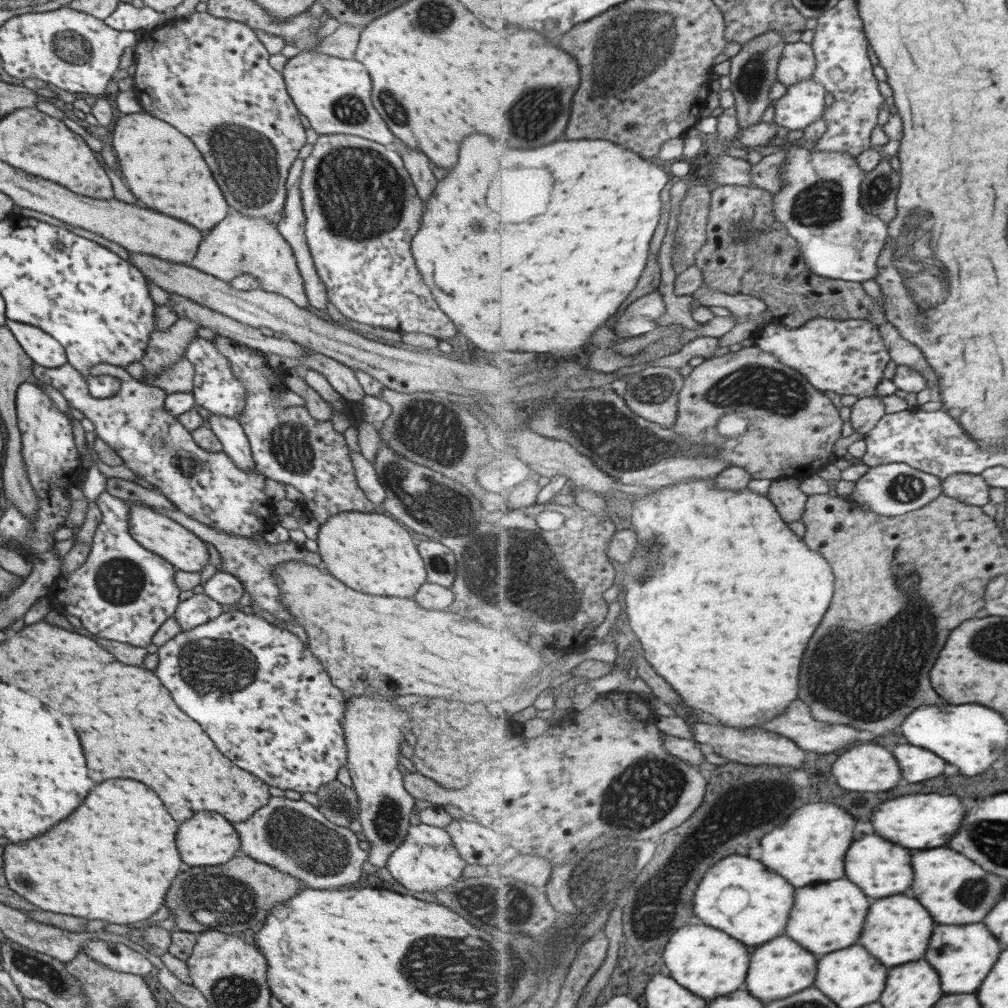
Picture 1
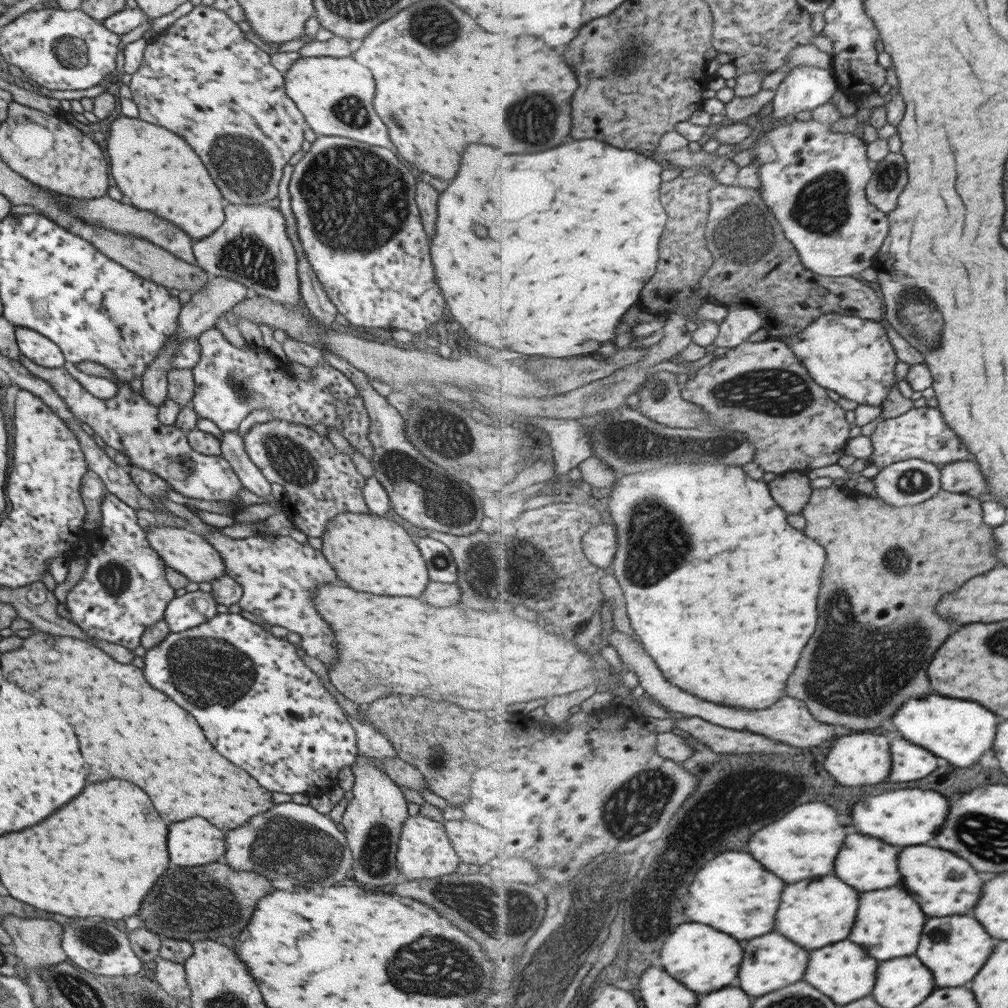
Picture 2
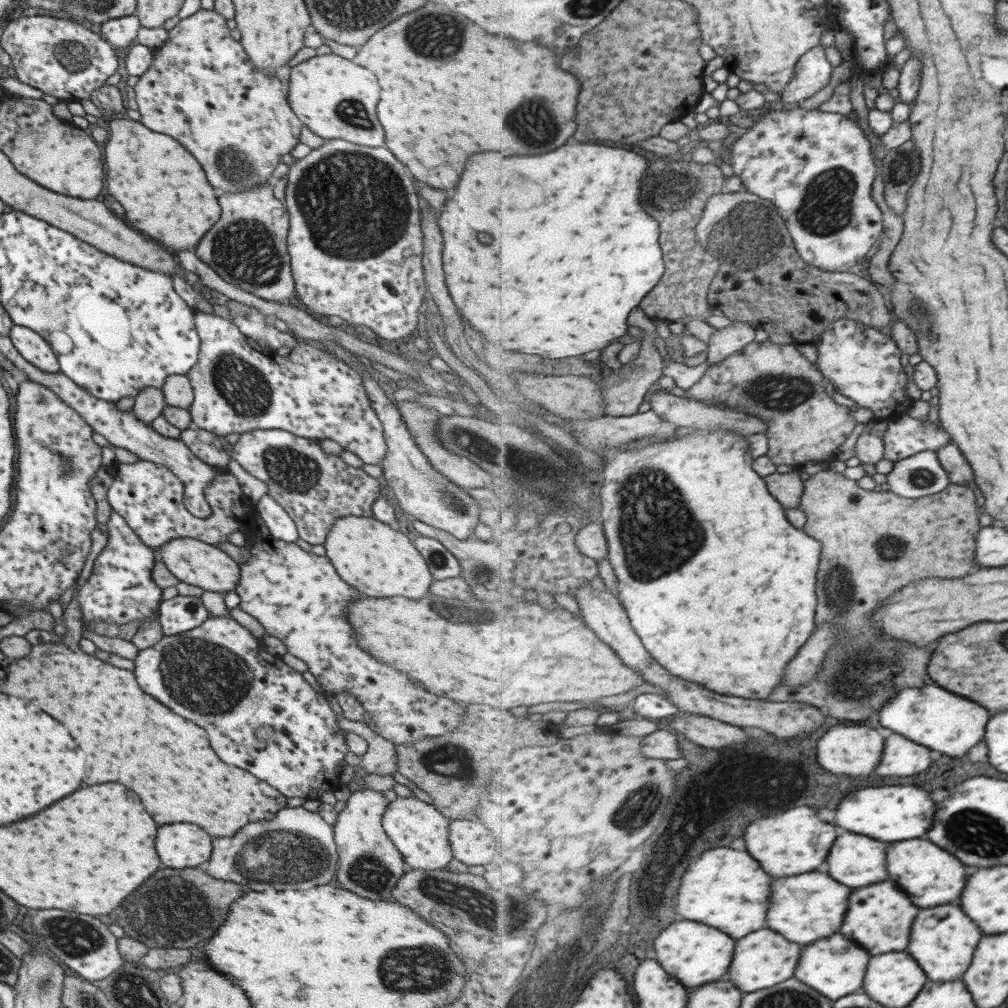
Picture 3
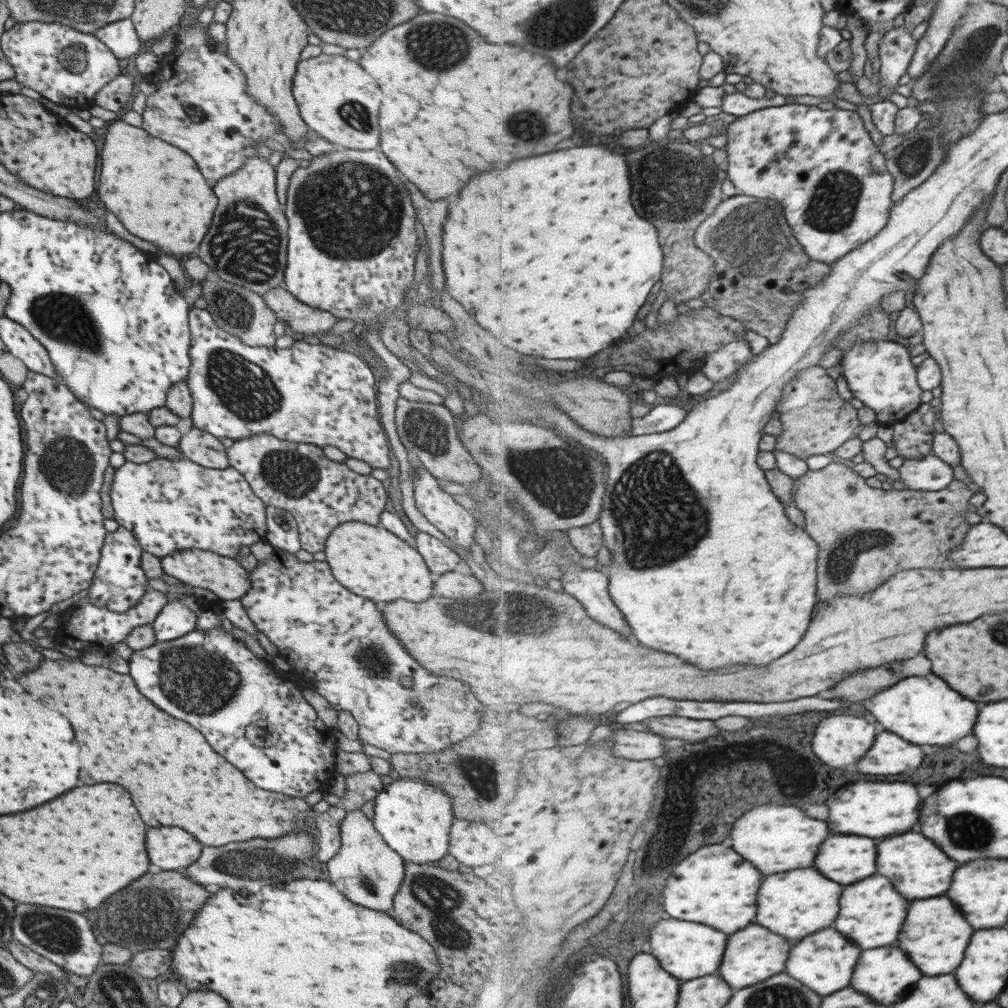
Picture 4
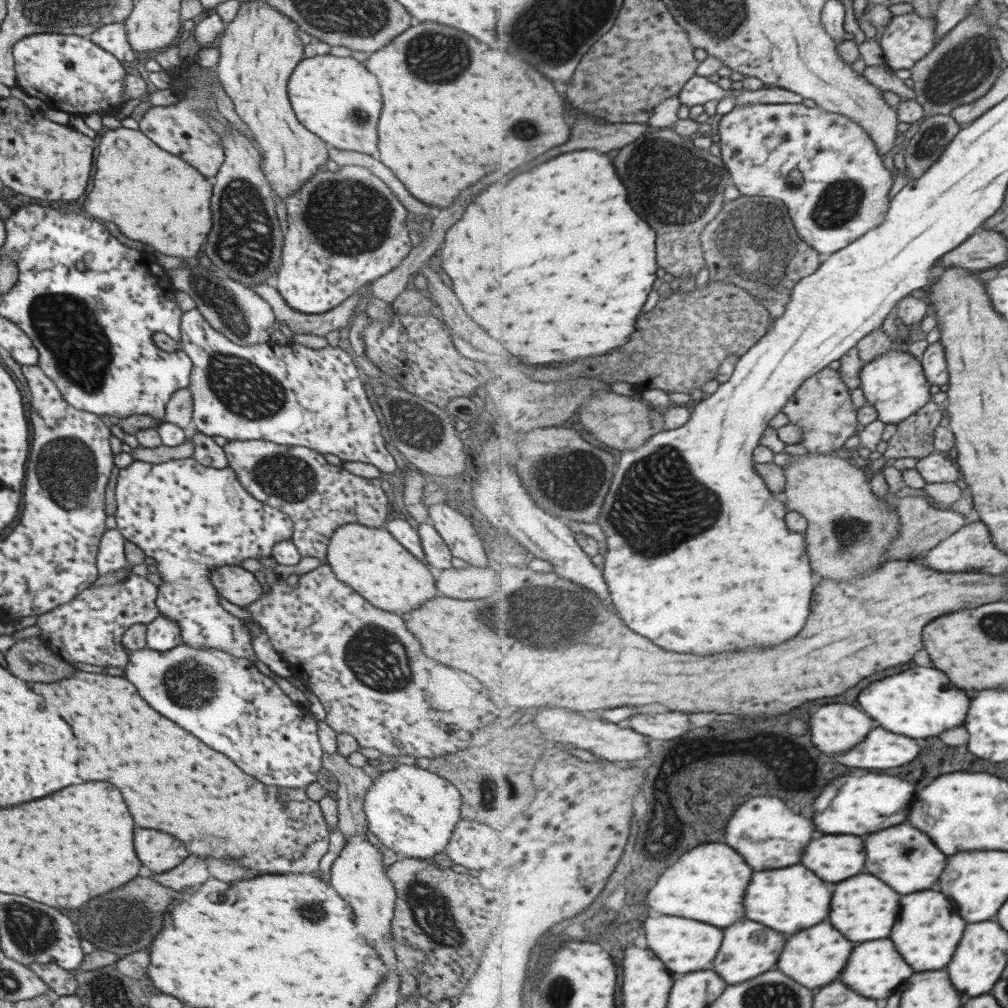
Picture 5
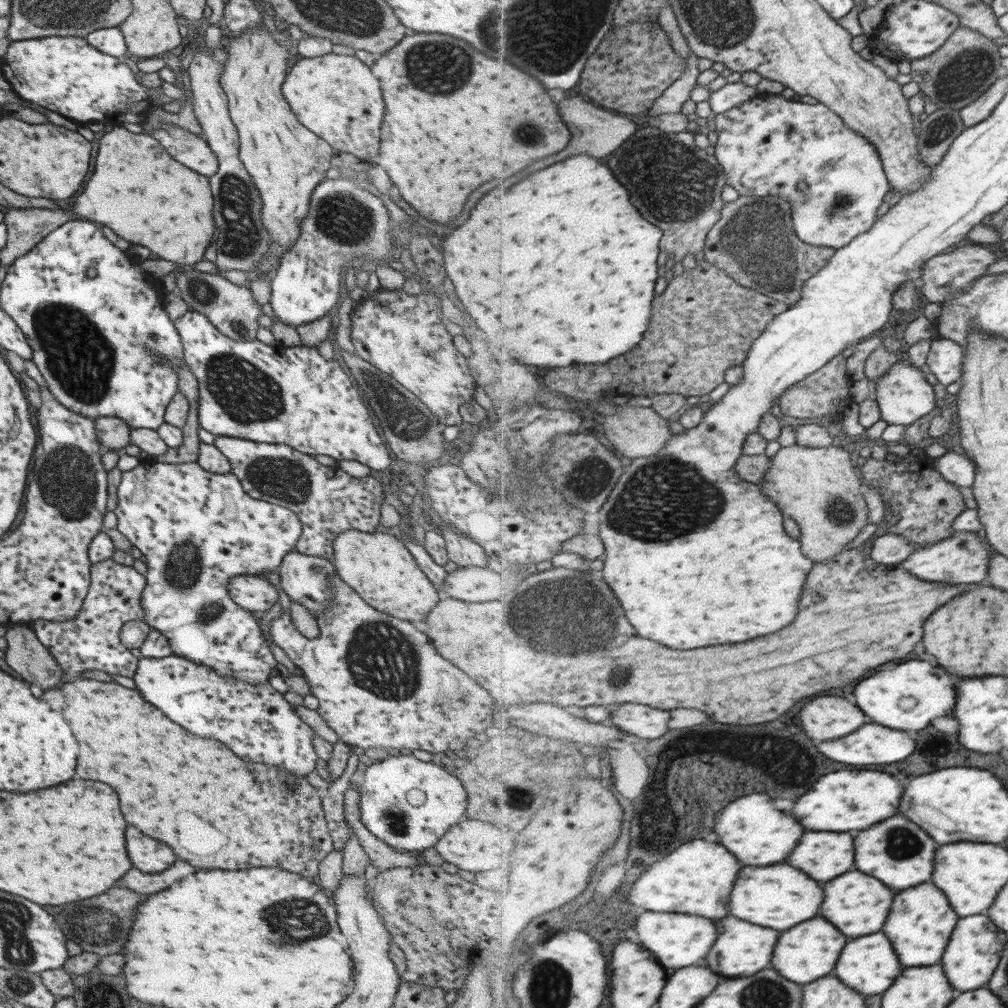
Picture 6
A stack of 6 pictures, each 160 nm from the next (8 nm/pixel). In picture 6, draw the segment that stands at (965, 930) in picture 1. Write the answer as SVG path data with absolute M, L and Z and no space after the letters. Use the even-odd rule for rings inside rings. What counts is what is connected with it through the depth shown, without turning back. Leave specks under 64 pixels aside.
M927 882L925 886L915 886L913 890L903 890L897 894L897 902L893 902L893 914L889 914L889 926L885 926L885 934L893 946L897 946L905 966L933 966L941 962L957 922L959 916L949 904L945 892Z

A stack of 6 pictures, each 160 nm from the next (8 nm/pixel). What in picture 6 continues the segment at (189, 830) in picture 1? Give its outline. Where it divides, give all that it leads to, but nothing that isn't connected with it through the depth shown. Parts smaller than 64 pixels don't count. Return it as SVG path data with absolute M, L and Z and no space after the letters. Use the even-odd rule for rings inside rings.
M129 826L125 830L125 846L127 846L127 854L129 854L133 868L145 870L145 874L147 872L161 872L167 866L171 866L175 860L173 852L165 844L143 836L133 826Z

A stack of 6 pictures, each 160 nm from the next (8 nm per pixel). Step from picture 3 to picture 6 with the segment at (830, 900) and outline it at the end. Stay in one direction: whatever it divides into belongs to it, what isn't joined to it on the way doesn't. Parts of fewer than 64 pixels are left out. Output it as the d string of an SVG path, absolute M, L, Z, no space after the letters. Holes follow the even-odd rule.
M777 864L767 868L745 866L745 870L741 870L741 882L737 882L737 890L733 890L733 916L775 930L789 930L805 920L819 916L823 898L823 886L809 874L799 872L789 864Z

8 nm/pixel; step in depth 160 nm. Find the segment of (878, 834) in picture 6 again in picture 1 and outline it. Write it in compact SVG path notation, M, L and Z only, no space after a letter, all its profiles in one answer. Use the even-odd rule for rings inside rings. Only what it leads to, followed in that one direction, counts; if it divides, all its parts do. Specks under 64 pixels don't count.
M949 848L923 850L913 856L913 866L917 866L913 898L921 898L921 904L929 906L929 912L933 914L933 918L937 918L939 924L983 922L1007 888L1001 876L983 870L967 856L961 856L959 852Z

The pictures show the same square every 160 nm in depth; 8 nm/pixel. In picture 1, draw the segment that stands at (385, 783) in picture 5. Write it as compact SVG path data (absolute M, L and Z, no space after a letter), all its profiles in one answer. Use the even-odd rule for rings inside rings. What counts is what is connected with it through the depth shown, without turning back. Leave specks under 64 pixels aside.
M423 823L409 825L401 844L389 853L386 871L399 886L409 892L437 892L451 886L459 878L466 862L459 858L449 838L444 828Z

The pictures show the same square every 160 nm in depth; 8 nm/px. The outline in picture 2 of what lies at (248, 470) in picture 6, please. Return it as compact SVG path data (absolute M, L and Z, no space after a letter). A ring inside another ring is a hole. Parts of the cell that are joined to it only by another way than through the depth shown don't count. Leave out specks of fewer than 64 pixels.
M272 419L270 421L266 421L263 423L253 424L249 430L242 436L243 439L243 448L249 457L249 460L256 466L257 469L261 471L261 474L265 477L267 482L276 482L277 484L281 484L285 488L285 497L280 501L283 503L283 510L285 510L285 506L289 506L289 512L287 511L288 516L293 516L293 520L291 520L291 524L294 528L299 529L299 532L302 532L305 537L313 537L313 538L321 538L321 534L323 534L325 526L327 526L327 522L332 520L337 514L341 513L359 513L365 514L368 512L367 506L365 505L365 501L362 495L362 488L366 479L359 474L359 472L355 469L353 463L351 463L351 459L349 455L342 453L337 450L336 446L333 446L333 443L327 439L327 437L319 436L319 434L315 433L311 427L306 427L303 425L296 425L284 420L275 420Z

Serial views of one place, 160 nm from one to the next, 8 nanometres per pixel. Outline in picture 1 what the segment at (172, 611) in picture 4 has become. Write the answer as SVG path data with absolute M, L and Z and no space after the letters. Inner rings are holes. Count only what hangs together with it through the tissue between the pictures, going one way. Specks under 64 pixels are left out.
M199 593L179 601L172 617L177 621L180 629L186 631L213 620L221 613L221 605L218 602L205 593Z

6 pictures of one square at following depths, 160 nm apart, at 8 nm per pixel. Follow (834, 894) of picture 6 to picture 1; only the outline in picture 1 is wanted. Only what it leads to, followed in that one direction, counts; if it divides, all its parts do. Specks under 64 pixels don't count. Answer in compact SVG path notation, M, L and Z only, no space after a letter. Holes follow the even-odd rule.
M897 894L893 898L881 898L873 904L873 910L869 910L869 930L865 930L865 938L861 938L859 944L865 946L875 958L881 958L885 966L901 966L925 956L933 930L935 922L929 910L921 906L917 898Z

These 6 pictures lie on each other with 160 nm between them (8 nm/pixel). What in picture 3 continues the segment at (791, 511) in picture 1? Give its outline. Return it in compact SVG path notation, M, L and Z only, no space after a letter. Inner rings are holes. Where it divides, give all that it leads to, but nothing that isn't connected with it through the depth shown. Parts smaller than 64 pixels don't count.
M775 472L764 479L771 493L776 495L776 499L786 510L801 506L806 481L801 480L798 472L785 474Z

